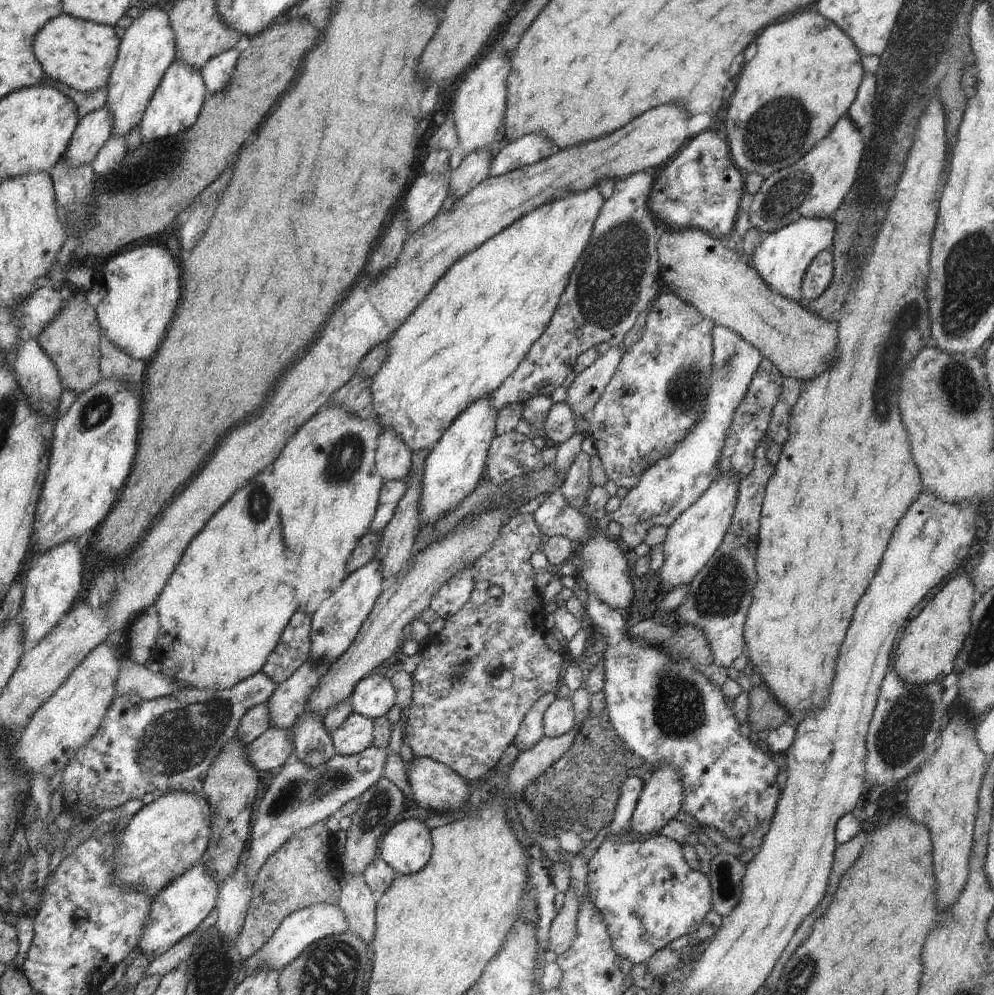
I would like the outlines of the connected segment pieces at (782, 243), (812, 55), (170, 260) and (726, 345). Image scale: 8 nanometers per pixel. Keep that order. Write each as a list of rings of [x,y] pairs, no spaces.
[[[833,217],[829,218],[800,218],[796,222],[772,232],[764,234],[762,242],[748,259],[751,267],[756,270],[759,278],[766,282],[780,296],[790,298],[798,303],[804,303],[800,292],[802,278],[818,254],[830,250],[833,246],[836,224]]]
[[[816,12],[792,14],[790,18],[786,18],[782,22],[776,22],[776,24],[770,24],[768,28],[764,28],[760,32],[760,36],[756,38],[756,56],[750,62],[746,62],[742,74],[739,74],[735,79],[734,96],[728,102],[725,102],[728,111],[726,120],[724,120],[726,142],[730,148],[730,155],[736,167],[740,170],[740,173],[745,176],[754,172],[754,174],[759,174],[766,179],[768,176],[774,174],[774,172],[779,172],[782,168],[788,168],[794,162],[798,162],[808,150],[812,149],[812,146],[816,146],[816,142],[820,142],[822,138],[828,136],[828,132],[834,128],[836,122],[840,121],[840,118],[849,114],[848,110],[854,103],[863,76],[864,68],[861,62],[860,52],[858,52],[852,40],[832,20],[828,20],[828,18],[824,18],[824,16],[816,14]]]
[[[159,241],[136,246],[117,254],[102,268],[101,281],[106,290],[100,290],[100,303],[95,309],[102,335],[143,362],[158,350],[180,298],[181,269],[167,244]]]
[[[715,325],[712,330],[712,370],[708,378],[708,394],[704,398],[704,414],[700,414],[698,422],[682,442],[674,446],[674,450],[656,460],[647,470],[642,472],[638,484],[626,494],[620,508],[608,514],[610,521],[616,521],[622,527],[622,542],[630,549],[642,544],[646,534],[656,526],[670,527],[718,477],[718,458],[724,450],[726,434],[732,426],[732,418],[736,408],[740,406],[752,378],[762,362],[762,354],[744,338],[740,338],[727,327]]]

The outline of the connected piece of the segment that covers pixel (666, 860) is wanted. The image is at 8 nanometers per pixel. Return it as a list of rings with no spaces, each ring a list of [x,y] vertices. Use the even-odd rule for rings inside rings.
[[[663,835],[632,842],[604,840],[604,843],[588,862],[587,890],[590,902],[602,914],[608,934],[612,938],[612,950],[634,965],[647,963],[658,950],[665,948],[681,936],[695,935],[708,912],[712,911],[712,888],[708,876],[688,866],[683,846]]]

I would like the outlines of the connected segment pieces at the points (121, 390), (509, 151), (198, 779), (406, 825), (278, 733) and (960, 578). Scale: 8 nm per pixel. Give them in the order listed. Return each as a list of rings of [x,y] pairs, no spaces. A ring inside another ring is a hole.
[[[101,378],[96,386],[78,394],[76,400],[64,416],[58,416],[54,426],[48,472],[40,500],[36,506],[32,544],[42,554],[58,544],[68,540],[80,541],[94,538],[94,528],[102,523],[110,508],[114,506],[136,456],[136,436],[138,436],[138,420],[140,420],[140,396],[136,390],[118,378]]]
[[[546,134],[522,136],[518,140],[512,140],[491,160],[489,177],[498,177],[540,160],[546,160],[560,151],[552,142],[546,140]]]
[[[259,673],[233,688],[218,690],[218,692],[206,693],[206,690],[184,687],[182,690],[174,690],[170,695],[153,700],[144,700],[142,696],[132,696],[132,694],[118,696],[100,722],[97,735],[78,750],[77,756],[74,756],[64,769],[60,796],[66,804],[70,798],[72,808],[65,811],[72,818],[70,834],[76,834],[78,824],[92,818],[92,808],[96,808],[98,812],[98,806],[103,813],[104,810],[112,810],[136,798],[142,800],[146,794],[153,793],[154,790],[160,790],[165,795],[172,792],[188,792],[188,794],[192,792],[201,795],[209,767],[216,760],[220,750],[223,750],[224,746],[235,737],[244,714],[260,704],[265,704],[277,686],[278,684],[268,680],[263,673]]]
[[[408,818],[392,826],[379,844],[380,856],[399,875],[424,869],[431,858],[431,830],[424,821]]]
[[[270,728],[246,747],[248,762],[259,774],[281,768],[290,758],[293,743],[288,738],[288,732],[290,729]]]
[[[968,570],[959,571],[957,576],[942,586],[918,616],[907,622],[892,655],[892,667],[902,682],[928,684],[940,681],[954,671],[955,659],[971,630],[971,611],[977,589],[970,577]]]

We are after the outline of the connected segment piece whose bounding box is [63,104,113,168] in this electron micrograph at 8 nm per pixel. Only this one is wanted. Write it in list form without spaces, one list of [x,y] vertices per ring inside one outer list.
[[[104,104],[100,110],[80,117],[63,159],[74,168],[91,164],[96,154],[110,139],[112,128],[112,114],[108,104]]]

